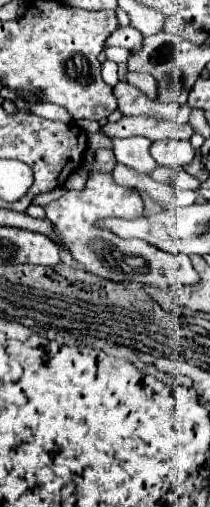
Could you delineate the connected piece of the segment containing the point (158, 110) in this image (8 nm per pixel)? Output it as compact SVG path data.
M118 83L114 87L114 95L118 99L118 111L122 115L146 115L146 117L156 117L156 119L166 119L166 121L180 121L188 123L190 117L190 107L180 105L180 103L160 103L148 99L138 87L130 83Z

